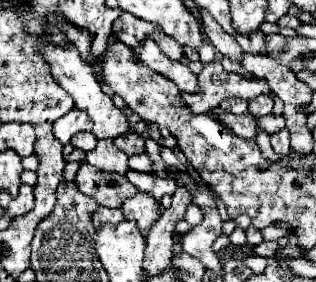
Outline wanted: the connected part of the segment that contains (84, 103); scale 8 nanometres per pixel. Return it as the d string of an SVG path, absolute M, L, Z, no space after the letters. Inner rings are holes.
M45 44L43 46L43 56L47 58L49 66L51 66L51 72L53 72L53 78L61 84L61 88L75 100L75 108L79 110L85 110L91 120L93 120L93 134L97 138L117 138L121 136L123 132L129 130L129 120L127 120L127 114L123 114L119 108L113 106L111 98L101 90L101 84L97 82L91 66L87 66L87 62L83 62L79 58L79 50L75 50L73 44L67 44L67 46L55 46L55 44Z

